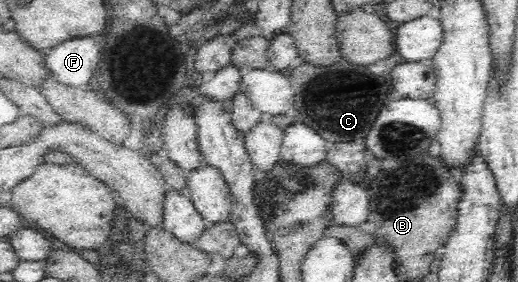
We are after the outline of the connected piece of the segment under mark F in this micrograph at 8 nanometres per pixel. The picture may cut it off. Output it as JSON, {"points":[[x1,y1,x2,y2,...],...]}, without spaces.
{"points":[[74,36,43,51,47,67,59,83,90,88,102,48,91,36]]}

